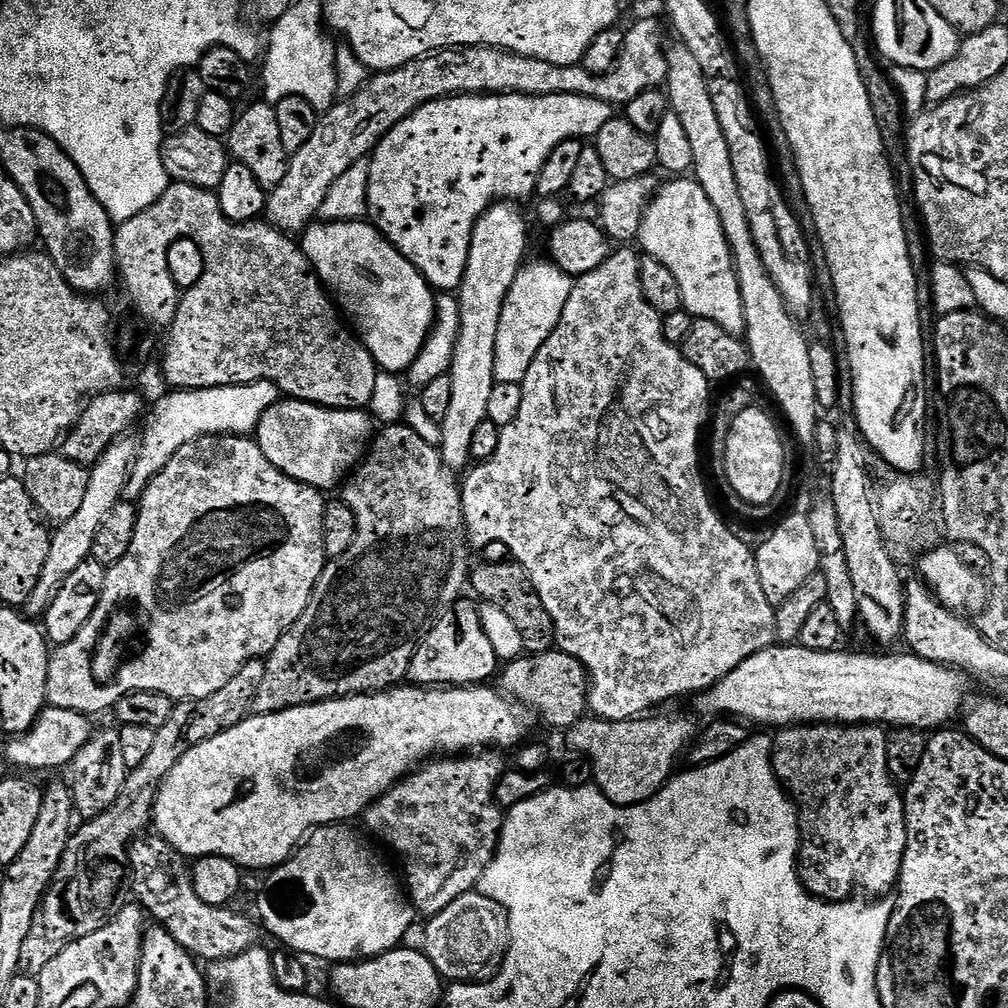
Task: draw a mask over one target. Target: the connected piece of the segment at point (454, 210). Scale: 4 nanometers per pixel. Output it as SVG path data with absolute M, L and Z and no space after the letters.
M501 92L499 96L481 94L478 96L447 96L429 104L423 104L414 114L410 114L398 126L394 126L381 138L376 145L376 151L368 160L370 182L368 183L368 216L374 218L374 223L380 233L392 243L404 257L413 264L432 285L433 289L459 289L470 250L470 238L478 218L487 208L497 202L520 202L523 196L532 196L534 185L538 182L538 174L542 166L546 166L546 158L550 158L550 150L558 146L558 142L566 142L573 138L595 138L598 130L602 130L614 118L613 105L602 102L598 98L582 98L578 94L546 94L545 96L527 96L517 92Z

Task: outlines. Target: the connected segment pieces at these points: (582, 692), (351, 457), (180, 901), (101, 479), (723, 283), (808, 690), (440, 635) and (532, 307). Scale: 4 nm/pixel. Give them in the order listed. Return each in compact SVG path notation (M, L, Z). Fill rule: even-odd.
M534 652L507 661L499 673L499 680L499 687L513 701L519 702L525 709L533 708L540 715L541 722L552 728L570 728L589 711L588 672L578 658L565 652Z
M284 398L266 410L254 431L262 454L282 474L312 488L329 490L345 483L346 477L363 461L373 439L374 420L367 411L322 408L307 400Z
M141 834L128 845L127 871L130 873L130 888L136 891L135 899L152 917L163 926L180 946L195 956L197 961L215 962L229 960L242 954L247 948L257 947L256 940L262 936L262 928L255 919L235 912L235 907L210 906L198 896L194 888L189 857L183 856L158 834Z
M121 438L111 444L106 450L106 454L102 454L102 458L97 464L91 465L88 477L90 478L90 486L86 486L86 498L82 501L82 507L74 513L74 518L64 521L51 533L52 542L50 544L50 554L46 556L46 566L42 568L42 578L38 578L38 586L34 590L34 594L30 594L26 605L26 612L29 617L43 617L44 611L50 606L50 602L54 602L54 598L58 598L58 590L62 590L62 582L66 582L66 578L70 578L70 574L74 574L74 570L78 570L78 566L82 566L82 562L89 559L92 555L92 547L94 546L94 536L98 534L98 526L102 526L103 519L106 514L110 514L114 510L114 506L119 504L123 495L124 487L128 481L128 475L132 472L132 466L136 463L138 455L138 444L132 438Z
M672 178L668 185L657 191L648 209L644 211L644 219L640 222L638 244L647 255L658 258L662 266L667 266L670 274L678 278L678 286L682 290L683 311L694 318L718 322L724 330L735 336L744 332L744 311L742 310L742 294L738 286L738 278L732 261L732 251L726 242L726 234L722 234L722 222L718 222L718 210L710 206L710 198L706 198L706 190L696 184L692 178Z
M799 643L764 648L746 658L703 693L702 699L712 714L739 718L756 724L799 726L802 724L875 724L936 730L947 720L961 715L965 707L969 677L958 668L947 668L901 650L897 656L871 656L868 652L819 652L806 650Z
M461 598L437 619L416 647L407 679L416 686L480 686L497 672L494 646L490 646L490 638L482 628L480 609L468 598Z
M551 259L536 260L525 263L510 294L504 303L502 318L498 322L498 346L494 354L494 374L496 383L514 382L520 384L530 370L538 350L554 334L558 322L562 318L562 310L566 310L566 302L570 302L573 277L563 272Z

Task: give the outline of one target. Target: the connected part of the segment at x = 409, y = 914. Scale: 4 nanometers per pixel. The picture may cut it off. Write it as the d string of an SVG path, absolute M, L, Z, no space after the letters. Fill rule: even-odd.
M347 823L325 824L315 829L315 831L313 831L311 835L309 835L307 839L305 839L303 843L301 843L300 847L297 848L296 851L292 853L291 858L288 861L286 861L286 863L279 864L276 868L271 869L271 871L267 873L267 876L268 876L268 881L265 882L264 889L262 889L261 892L258 893L256 896L256 908L258 911L260 911L260 916L258 915L259 923L263 925L263 927L266 929L267 935L269 932L270 935L277 936L277 938L280 939L282 943L284 943L281 945L283 945L285 949L291 950L293 953L299 954L301 957L304 958L309 958L308 956L317 956L317 958L320 960L332 960L331 962L359 962L365 958L380 956L383 952L391 952L393 948L397 947L397 945L401 943L401 940L403 938L403 935L406 933L406 930L409 929L410 925L414 923L414 921L417 919L418 916L418 913L416 909L412 907L412 902L411 900L408 899L405 889L402 887L401 881L398 879L398 876L397 876L398 881L396 881L395 874L392 873L391 870L388 869L386 865L384 865L383 858L380 857L378 853L371 852L370 849L363 848L363 846L360 845L359 834L356 833L355 830L352 829L352 826L349 826Z

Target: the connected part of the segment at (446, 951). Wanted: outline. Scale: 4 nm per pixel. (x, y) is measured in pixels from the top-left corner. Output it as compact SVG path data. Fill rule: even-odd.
M479 890L454 898L446 910L425 923L427 943L423 950L436 971L448 982L491 980L500 971L510 943L508 912L494 898L486 898Z

